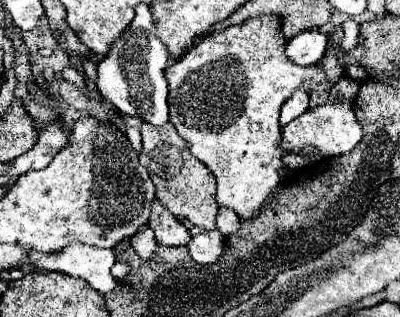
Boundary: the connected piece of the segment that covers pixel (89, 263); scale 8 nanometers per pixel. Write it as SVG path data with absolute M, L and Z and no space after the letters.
M69 244L57 254L37 252L29 256L31 264L81 278L103 296L117 288L117 280L111 276L111 266L115 264L115 260L117 258L113 250L103 250L87 244Z

